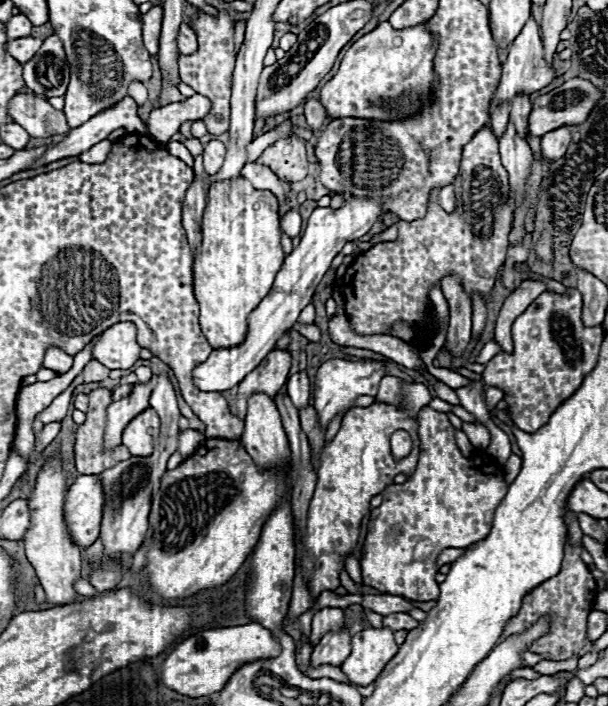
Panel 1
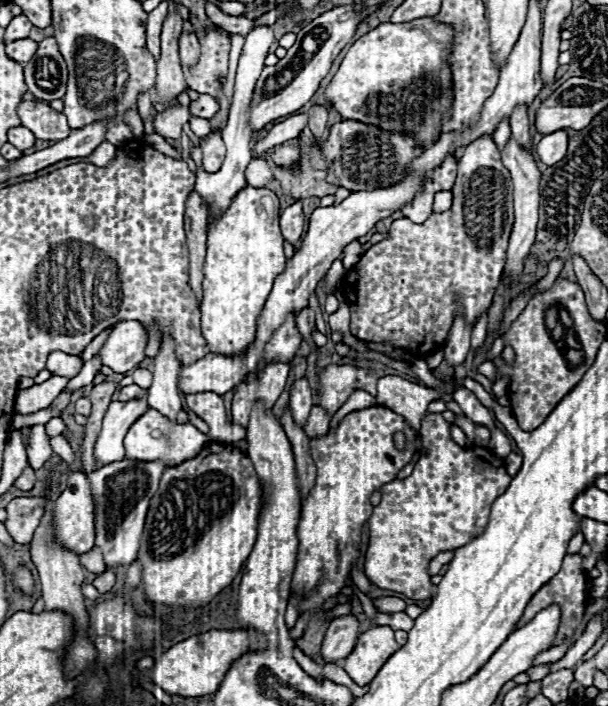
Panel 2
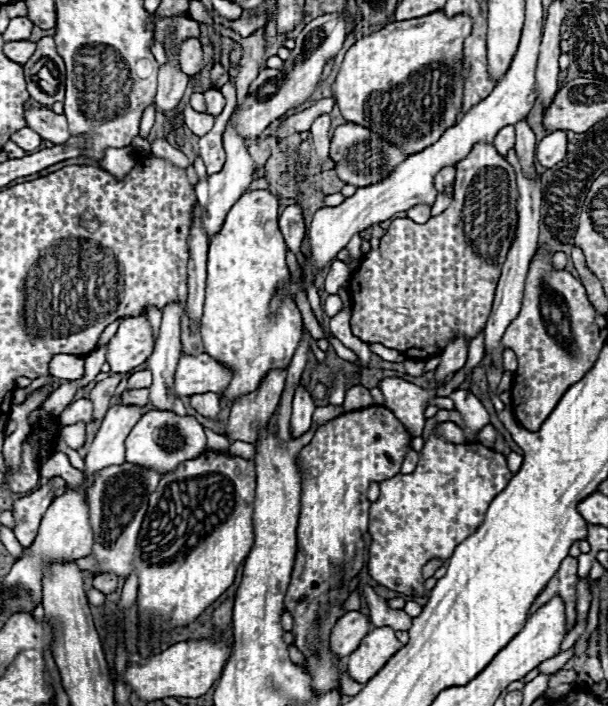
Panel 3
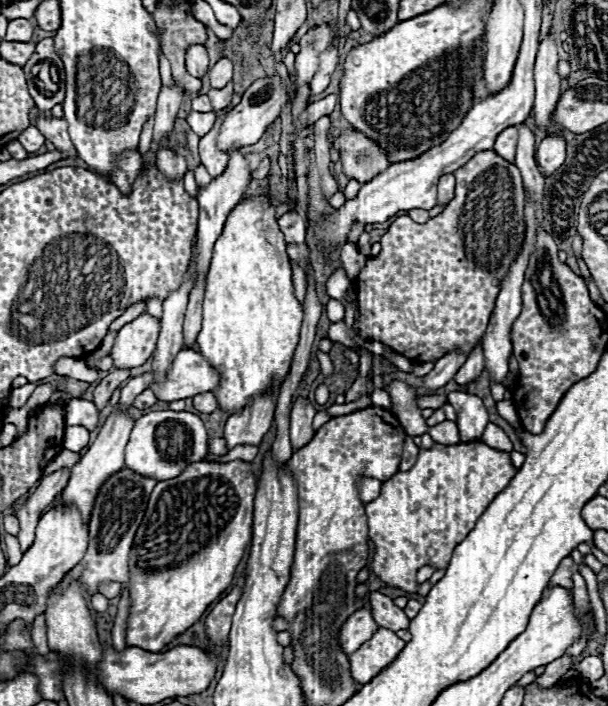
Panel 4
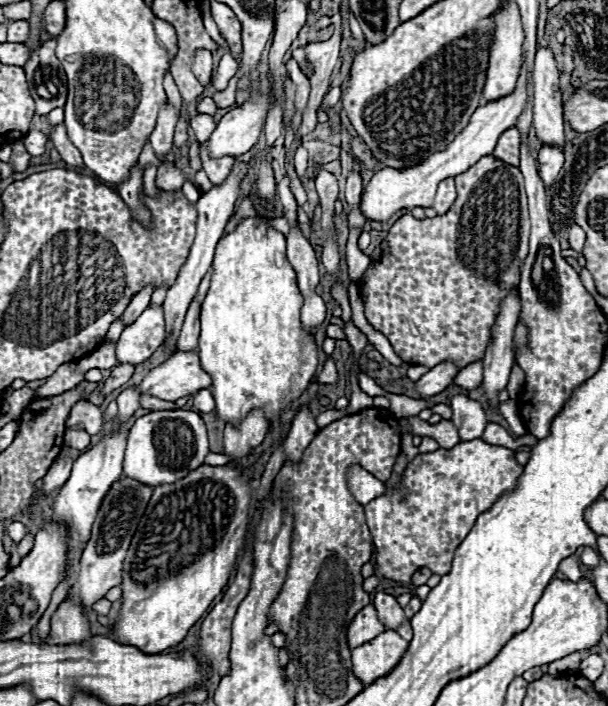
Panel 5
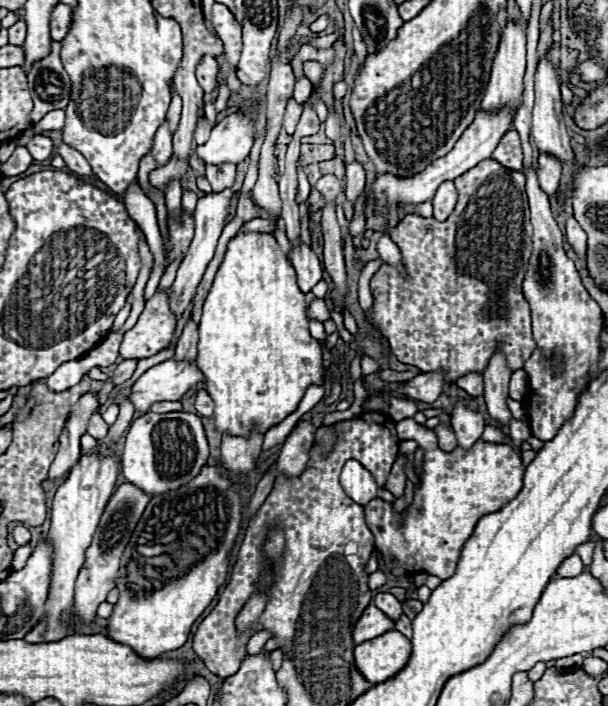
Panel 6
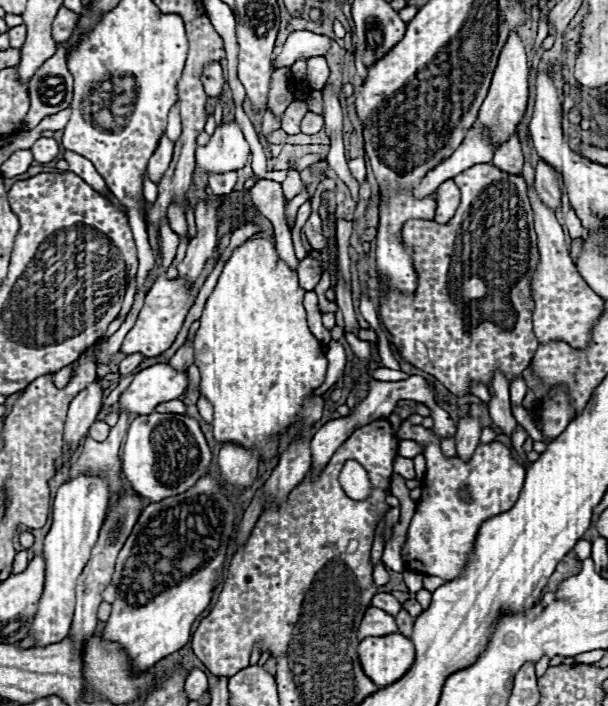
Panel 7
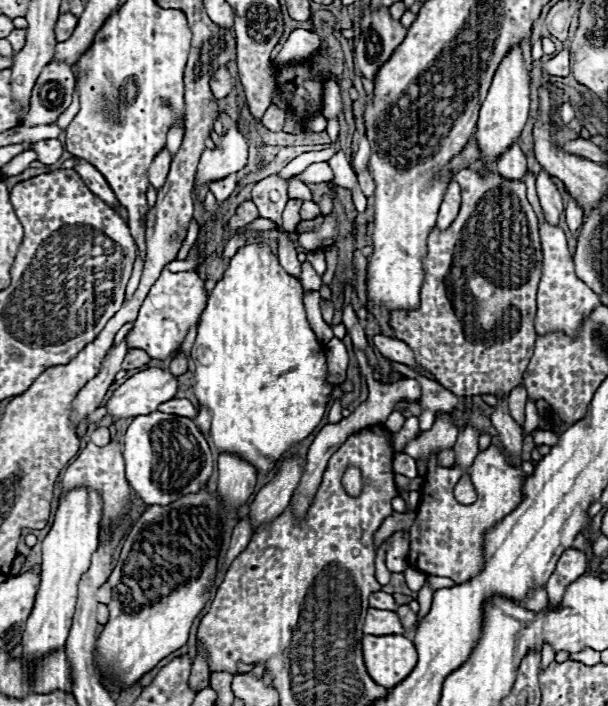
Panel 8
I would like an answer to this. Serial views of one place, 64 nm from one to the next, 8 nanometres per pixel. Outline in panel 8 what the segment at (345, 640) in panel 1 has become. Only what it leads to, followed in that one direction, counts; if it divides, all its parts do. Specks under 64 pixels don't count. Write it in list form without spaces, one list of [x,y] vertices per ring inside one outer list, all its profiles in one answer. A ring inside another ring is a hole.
[[[370,608],[364,622],[364,634],[386,636],[386,634],[404,634],[404,626],[396,612]]]

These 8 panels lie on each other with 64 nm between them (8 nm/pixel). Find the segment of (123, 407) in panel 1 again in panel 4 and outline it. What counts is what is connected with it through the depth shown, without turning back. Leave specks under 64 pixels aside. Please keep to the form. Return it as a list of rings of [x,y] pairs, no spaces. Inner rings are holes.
[[[114,410],[106,424],[102,426],[98,438],[94,440],[92,446],[88,446],[88,452],[82,454],[80,462],[72,466],[72,474],[70,474],[70,482],[68,486],[60,492],[60,504],[62,506],[76,506],[76,510],[80,512],[84,524],[90,522],[90,516],[92,516],[92,508],[94,508],[94,502],[96,502],[96,496],[102,488],[102,484],[116,472],[120,472],[124,468],[124,448],[126,448],[126,442],[128,442],[128,436],[130,436],[130,430],[132,430],[132,424],[134,420],[130,418],[128,412],[124,410]]]

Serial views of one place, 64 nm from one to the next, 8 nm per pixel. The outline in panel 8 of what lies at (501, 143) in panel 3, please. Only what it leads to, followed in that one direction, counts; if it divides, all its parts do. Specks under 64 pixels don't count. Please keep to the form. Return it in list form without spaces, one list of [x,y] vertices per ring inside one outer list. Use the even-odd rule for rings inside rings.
[[[518,144],[508,148],[508,152],[504,152],[504,156],[500,156],[500,160],[496,160],[494,166],[496,166],[496,172],[500,176],[504,176],[506,180],[522,180],[522,176],[528,170],[526,168],[526,156],[518,148]]]

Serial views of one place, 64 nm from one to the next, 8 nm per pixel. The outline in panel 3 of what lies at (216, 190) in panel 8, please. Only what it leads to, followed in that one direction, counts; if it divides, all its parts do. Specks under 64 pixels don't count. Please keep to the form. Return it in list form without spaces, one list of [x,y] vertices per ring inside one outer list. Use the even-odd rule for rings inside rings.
[[[230,75],[228,82],[222,88],[222,92],[226,94],[226,108],[222,110],[222,114],[216,116],[216,124],[214,128],[200,138],[200,156],[206,164],[206,170],[208,174],[216,174],[222,170],[224,166],[224,160],[226,160],[226,154],[224,154],[224,148],[222,148],[222,134],[224,134],[224,128],[236,108],[236,88],[232,80],[233,76]]]

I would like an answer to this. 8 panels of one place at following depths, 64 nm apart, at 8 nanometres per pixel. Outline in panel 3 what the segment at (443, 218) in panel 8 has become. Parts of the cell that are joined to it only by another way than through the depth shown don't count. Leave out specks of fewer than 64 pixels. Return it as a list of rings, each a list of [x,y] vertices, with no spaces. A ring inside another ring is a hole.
[[[442,168],[434,180],[434,186],[440,194],[452,194],[454,188],[454,168]]]

